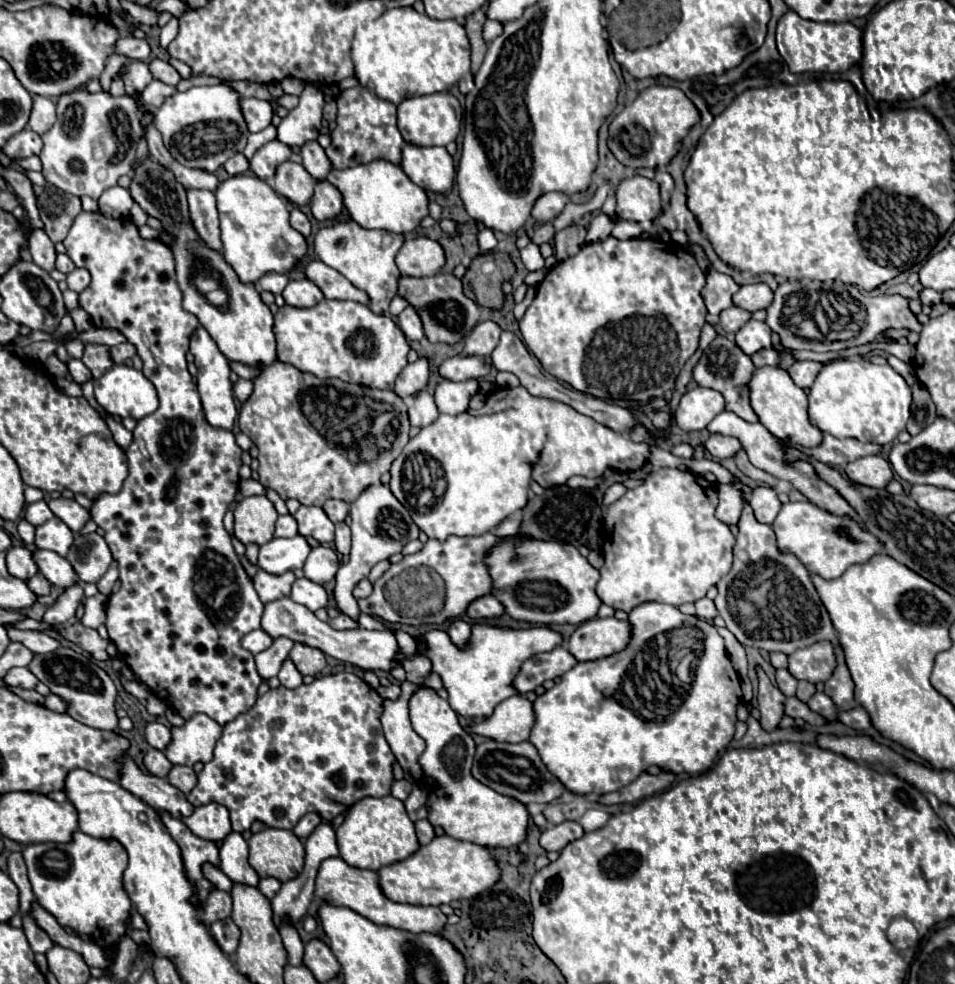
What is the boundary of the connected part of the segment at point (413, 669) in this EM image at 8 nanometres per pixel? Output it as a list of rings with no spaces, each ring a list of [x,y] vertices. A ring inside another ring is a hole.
[[[416,651],[414,655],[406,657],[402,667],[406,671],[406,679],[418,687],[410,701],[410,721],[414,731],[426,741],[426,751],[420,757],[420,765],[424,769],[426,789],[430,793],[428,821],[432,825],[440,825],[454,839],[472,841],[486,847],[512,847],[520,843],[526,837],[528,811],[516,799],[504,797],[472,777],[470,767],[476,749],[474,739],[460,727],[458,715],[448,701],[440,699],[434,689],[426,687],[426,679],[432,673],[432,663],[428,657]]]

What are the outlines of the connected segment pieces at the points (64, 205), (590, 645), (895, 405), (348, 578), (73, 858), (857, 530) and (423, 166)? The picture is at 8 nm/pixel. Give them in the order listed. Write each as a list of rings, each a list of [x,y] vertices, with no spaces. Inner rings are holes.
[[[52,185],[46,187],[36,201],[40,209],[40,219],[44,221],[46,235],[52,239],[52,243],[62,243],[74,217],[82,211],[80,199]]]
[[[594,617],[582,623],[568,639],[568,651],[576,661],[594,661],[622,651],[630,641],[628,621]]]
[[[868,359],[838,361],[824,365],[808,393],[808,417],[824,433],[838,439],[854,437],[864,443],[892,443],[906,429],[910,417],[912,389],[888,363],[876,365]]]
[[[382,483],[368,485],[368,489],[364,489],[364,493],[360,493],[360,497],[350,505],[350,517],[352,517],[352,525],[350,525],[352,527],[352,551],[350,551],[348,565],[342,565],[336,573],[334,601],[336,601],[338,611],[342,611],[344,615],[348,615],[356,621],[358,613],[360,613],[358,601],[356,601],[356,597],[352,597],[352,589],[356,587],[356,581],[362,581],[364,577],[368,577],[370,569],[378,561],[388,559],[394,553],[400,553],[408,541],[418,539],[420,529],[412,521],[406,507],[400,505],[400,501],[396,501],[396,497],[392,497],[392,491],[388,489],[388,485],[382,485]],[[386,517],[394,517],[394,521],[388,521]]]
[[[74,831],[68,843],[26,845],[22,855],[38,903],[48,909],[62,927],[72,927],[76,933],[106,941],[106,949],[118,945],[120,937],[124,937],[128,911],[132,907],[122,883],[128,857],[120,841],[96,839],[82,831]]]
[[[790,501],[782,505],[782,511],[778,513],[772,529],[776,533],[780,553],[796,555],[810,575],[820,575],[826,581],[840,577],[852,565],[862,565],[864,561],[870,561],[874,555],[884,553],[884,543],[868,529],[864,529],[856,519],[848,515],[836,517],[826,509],[812,505],[812,501]]]
[[[404,143],[402,171],[408,179],[426,191],[448,193],[454,181],[454,159],[444,147],[420,147]]]

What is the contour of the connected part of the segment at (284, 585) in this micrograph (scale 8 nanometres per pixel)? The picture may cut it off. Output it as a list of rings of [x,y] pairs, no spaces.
[[[258,569],[256,577],[254,577],[254,587],[262,599],[262,603],[270,603],[276,599],[282,599],[286,595],[290,595],[290,587],[294,583],[294,573],[282,573],[282,575],[272,575],[272,573],[264,573],[264,569]]]

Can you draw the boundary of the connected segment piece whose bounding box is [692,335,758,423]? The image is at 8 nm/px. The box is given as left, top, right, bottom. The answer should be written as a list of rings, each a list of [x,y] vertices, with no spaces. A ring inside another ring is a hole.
[[[716,335],[716,339],[708,345],[708,349],[702,353],[700,361],[694,365],[692,369],[692,377],[694,381],[700,385],[700,387],[710,387],[710,389],[716,389],[722,393],[722,397],[726,399],[726,411],[732,411],[736,413],[738,417],[742,417],[744,421],[748,423],[756,423],[758,417],[754,415],[752,407],[750,407],[750,401],[748,401],[748,387],[746,383],[750,381],[750,375],[754,371],[754,363],[752,359],[742,353],[738,349],[738,345],[722,335]]]

